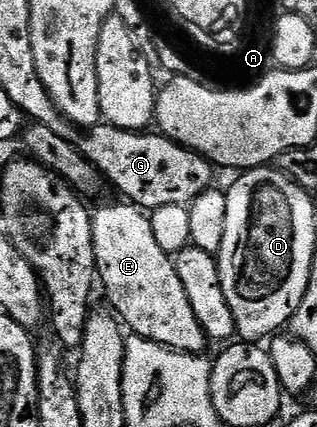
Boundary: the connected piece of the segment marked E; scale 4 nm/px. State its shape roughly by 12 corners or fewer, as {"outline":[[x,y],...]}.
{"outline":[[134,203],[94,208],[97,275],[141,338],[209,340]]}

